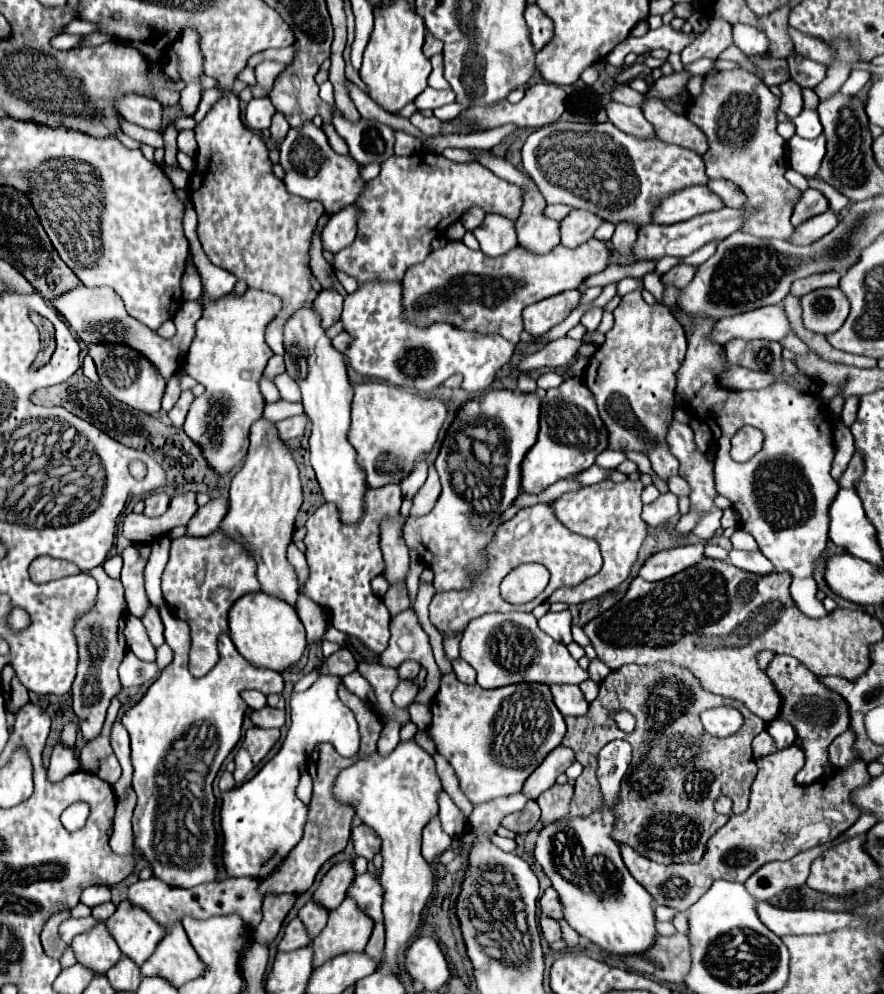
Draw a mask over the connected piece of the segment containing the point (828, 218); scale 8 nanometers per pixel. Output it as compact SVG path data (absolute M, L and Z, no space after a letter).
M828 210L824 214L818 214L818 216L812 216L812 218L804 220L804 224L796 226L792 236L788 238L788 242L796 244L796 246L812 244L818 238L826 236L828 232L832 232L832 228L836 228L836 224L838 224L838 216L832 210Z

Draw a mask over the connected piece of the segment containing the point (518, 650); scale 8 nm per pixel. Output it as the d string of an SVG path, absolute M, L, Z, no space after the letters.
M484 614L470 620L460 640L460 656L476 670L478 684L486 690L508 684L540 682L540 684L580 684L588 680L588 672L572 660L568 648L552 640L538 628L534 614Z

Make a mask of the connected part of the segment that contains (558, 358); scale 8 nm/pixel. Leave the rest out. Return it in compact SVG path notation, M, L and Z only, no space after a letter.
M568 336L558 338L550 344L546 344L536 354L526 356L520 362L518 370L532 370L532 368L544 368L544 366L546 368L564 368L566 364L570 364L574 360L580 346L582 346L580 340L572 340Z

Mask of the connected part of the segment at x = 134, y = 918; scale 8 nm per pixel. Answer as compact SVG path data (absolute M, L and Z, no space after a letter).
M122 900L116 912L104 922L110 936L118 942L118 948L134 964L142 966L164 938L164 930L144 910Z

